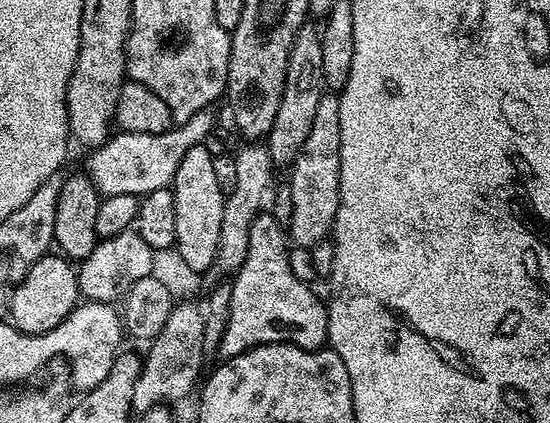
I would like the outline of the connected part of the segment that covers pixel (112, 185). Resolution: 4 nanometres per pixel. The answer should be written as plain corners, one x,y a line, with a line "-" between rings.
209,109
191,115
185,125
173,125
167,131
147,135
146,133
126,133
117,131
108,141
96,146
89,157
88,177
105,197
111,195
131,195
137,197
151,191
168,189
173,184
175,171
183,163
183,155
191,147
202,144
205,136
213,129
213,117

